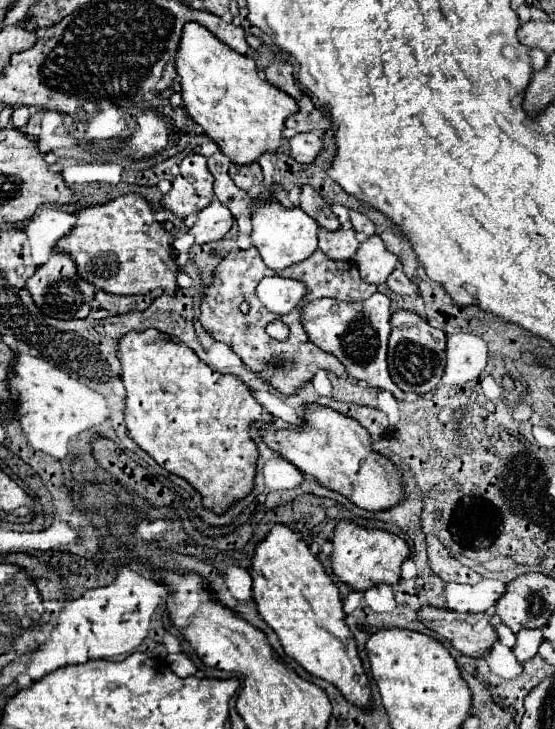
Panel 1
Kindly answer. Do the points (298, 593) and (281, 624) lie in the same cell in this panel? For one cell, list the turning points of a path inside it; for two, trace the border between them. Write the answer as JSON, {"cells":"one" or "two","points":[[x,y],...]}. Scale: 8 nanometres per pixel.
{"cells":"one","points":[[290,607]]}

